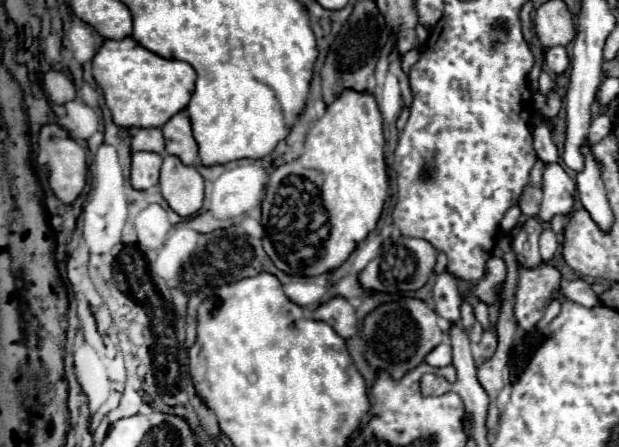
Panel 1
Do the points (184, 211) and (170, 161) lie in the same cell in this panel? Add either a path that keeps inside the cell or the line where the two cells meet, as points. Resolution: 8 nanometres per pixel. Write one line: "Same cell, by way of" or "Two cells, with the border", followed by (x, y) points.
Same cell, by way of (172, 177)

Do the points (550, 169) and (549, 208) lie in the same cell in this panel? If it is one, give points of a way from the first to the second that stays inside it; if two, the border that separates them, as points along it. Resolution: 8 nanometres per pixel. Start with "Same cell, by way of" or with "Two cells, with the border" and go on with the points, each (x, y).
Same cell, by way of (552, 189)

